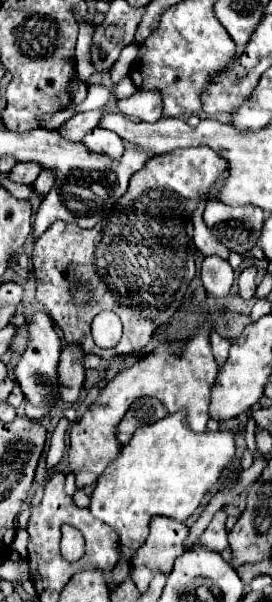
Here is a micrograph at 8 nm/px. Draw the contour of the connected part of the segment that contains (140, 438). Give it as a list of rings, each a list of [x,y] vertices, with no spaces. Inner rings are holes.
[[[179,411],[175,415],[167,415],[165,419],[151,423],[151,425],[141,425],[131,441],[121,447],[121,453],[117,459],[113,459],[103,475],[99,477],[93,493],[91,493],[91,503],[89,511],[101,519],[103,523],[111,525],[117,531],[119,537],[119,551],[125,559],[131,559],[135,551],[141,547],[141,541],[147,537],[149,531],[149,521],[155,515],[171,517],[177,521],[185,521],[193,515],[193,511],[199,507],[203,495],[219,481],[219,475],[223,469],[227,469],[233,463],[235,455],[235,433],[229,431],[205,431],[201,435],[193,433],[185,425],[185,413]]]

